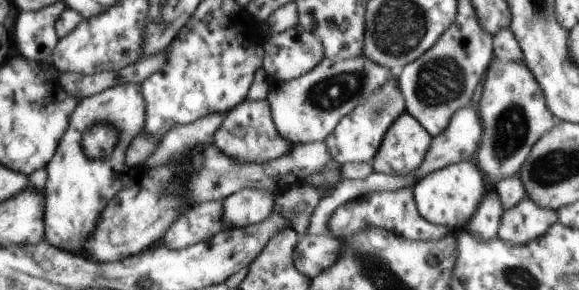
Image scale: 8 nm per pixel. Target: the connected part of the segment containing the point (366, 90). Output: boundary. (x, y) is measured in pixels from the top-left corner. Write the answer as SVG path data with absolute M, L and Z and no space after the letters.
M362 54L352 60L336 62L326 57L297 79L275 80L269 83L267 97L275 129L290 144L325 142L345 116L363 105L371 94L384 88L394 75L386 67L368 60Z

